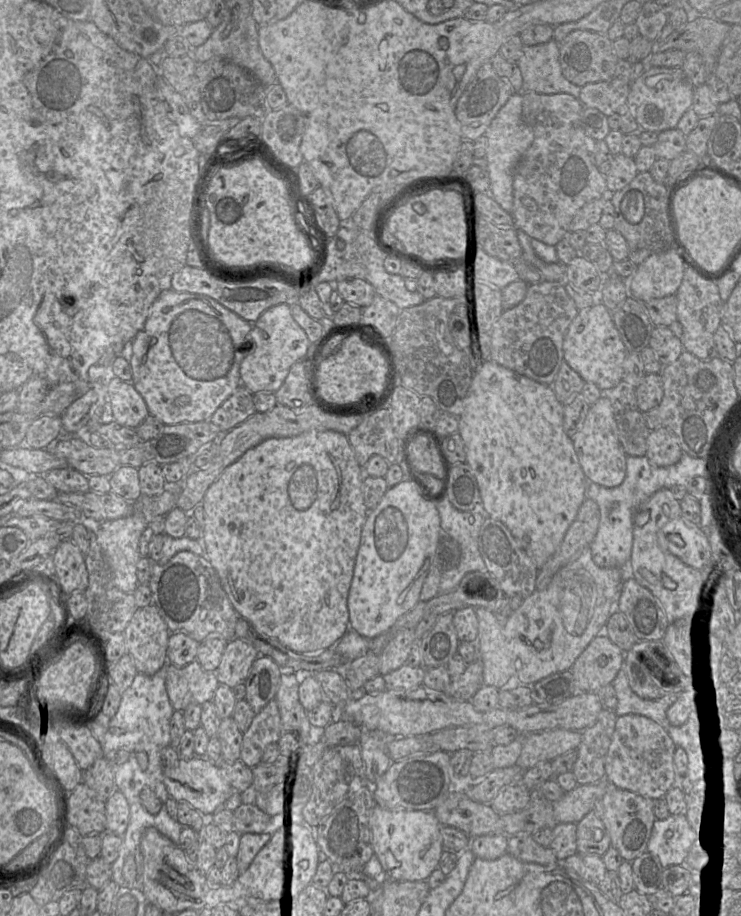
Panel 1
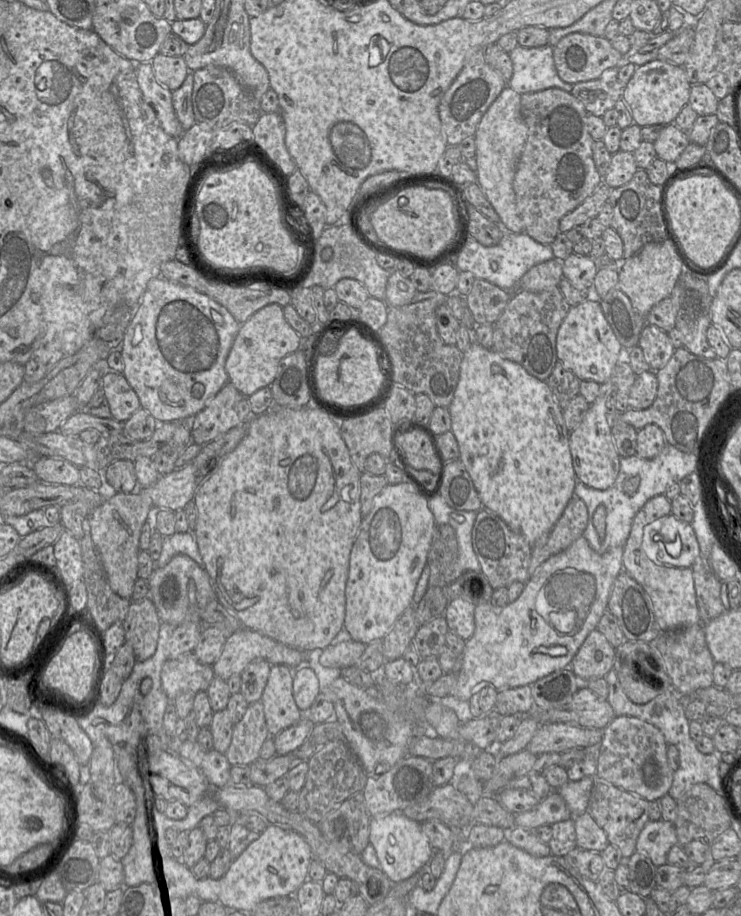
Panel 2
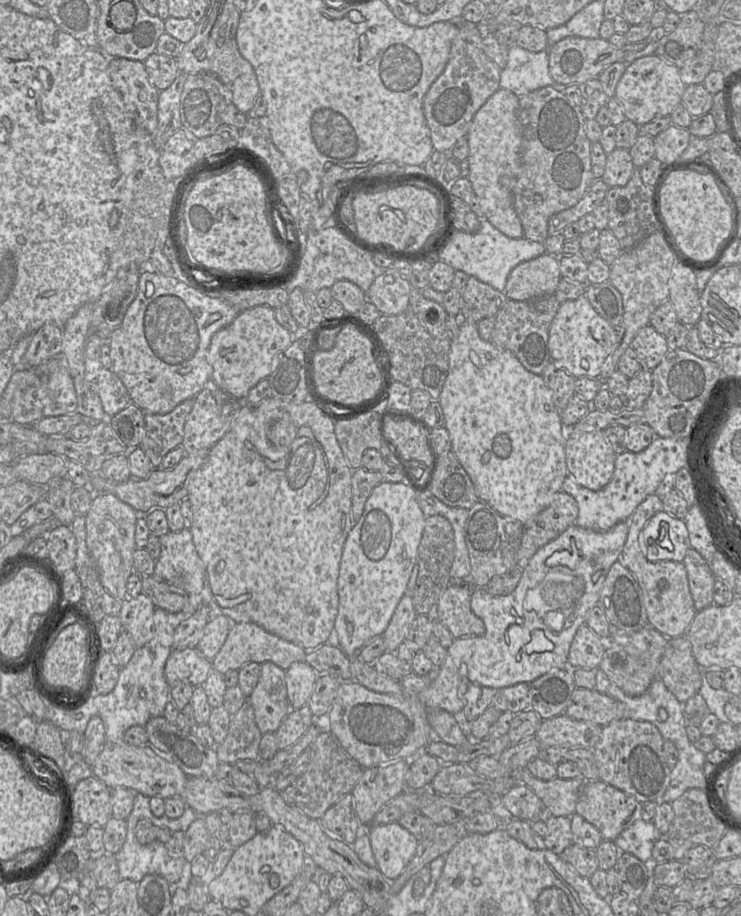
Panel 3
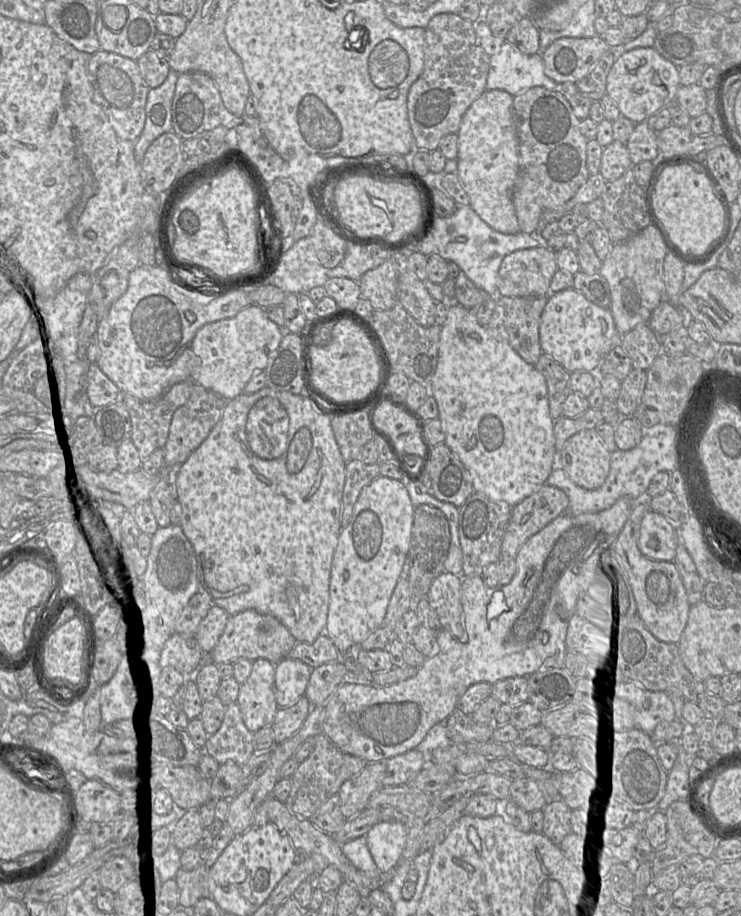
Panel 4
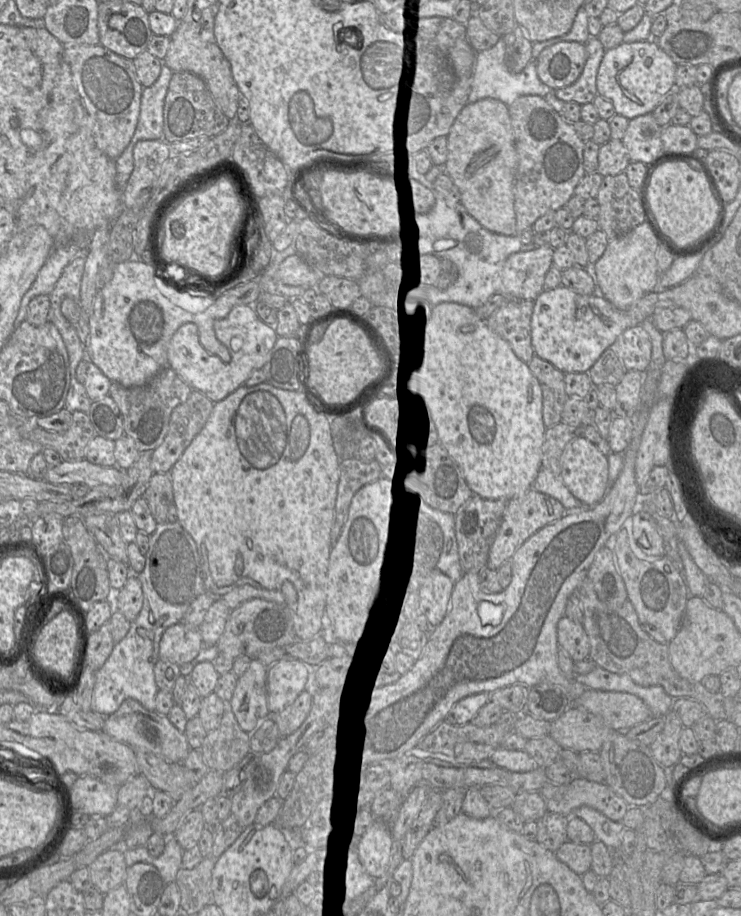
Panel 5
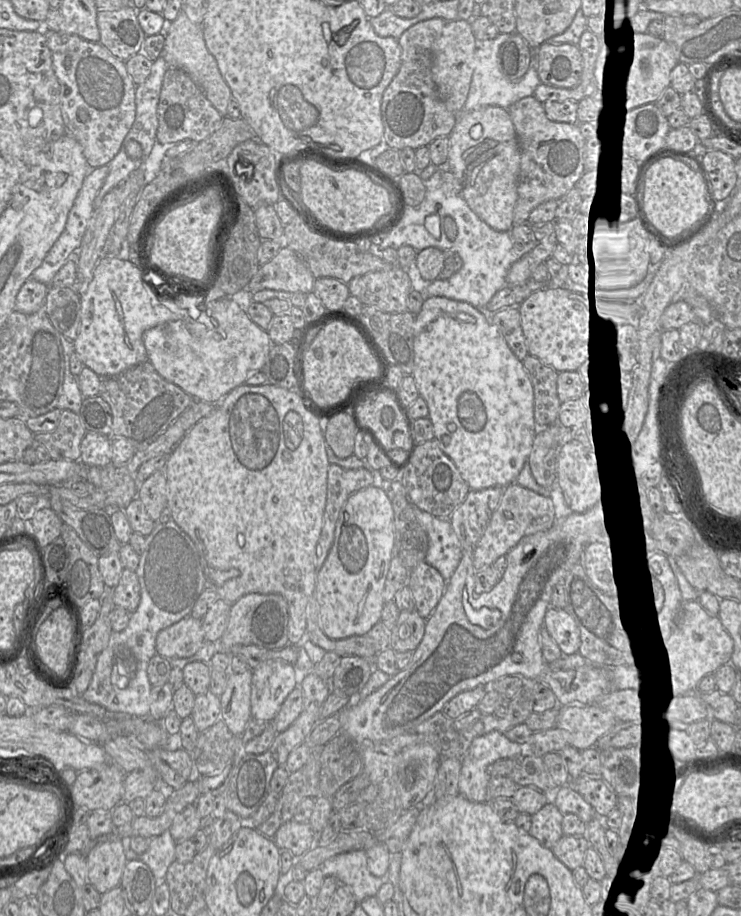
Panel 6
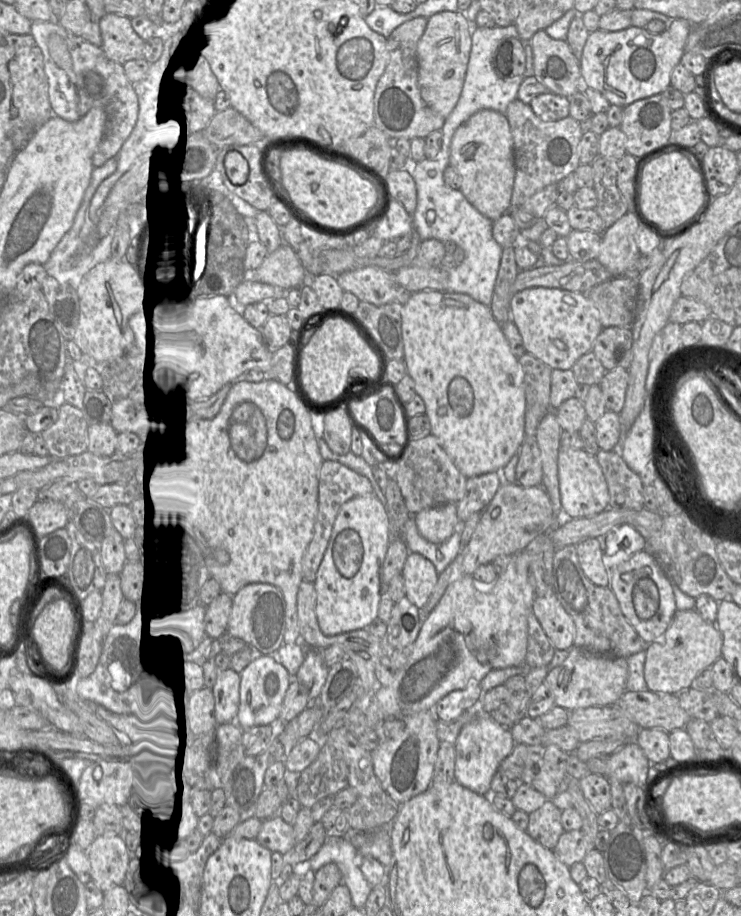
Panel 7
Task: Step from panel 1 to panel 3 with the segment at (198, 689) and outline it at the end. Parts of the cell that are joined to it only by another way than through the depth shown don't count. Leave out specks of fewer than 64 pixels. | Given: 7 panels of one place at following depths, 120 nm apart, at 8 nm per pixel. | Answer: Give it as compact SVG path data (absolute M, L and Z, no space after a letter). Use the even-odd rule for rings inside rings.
M187 647L173 649L166 661L164 674L170 687L181 681L189 681L193 686L198 686L203 685L212 671L212 660L206 658L197 647Z

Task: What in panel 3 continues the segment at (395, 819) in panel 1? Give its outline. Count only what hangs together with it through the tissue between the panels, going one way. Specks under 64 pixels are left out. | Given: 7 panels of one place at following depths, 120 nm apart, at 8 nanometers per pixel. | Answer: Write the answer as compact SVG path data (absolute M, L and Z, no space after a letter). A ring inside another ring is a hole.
M398 822L371 825L368 833L377 868L390 882L404 871L419 841Z

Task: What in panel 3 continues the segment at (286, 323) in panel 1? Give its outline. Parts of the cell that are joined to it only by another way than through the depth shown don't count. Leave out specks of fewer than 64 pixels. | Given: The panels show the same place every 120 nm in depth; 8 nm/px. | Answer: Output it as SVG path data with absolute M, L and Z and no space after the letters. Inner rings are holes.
M259 305L246 309L211 339L207 354L213 368L211 380L235 399L244 401L250 389L274 371L280 354L293 340L294 336L275 319L273 308Z

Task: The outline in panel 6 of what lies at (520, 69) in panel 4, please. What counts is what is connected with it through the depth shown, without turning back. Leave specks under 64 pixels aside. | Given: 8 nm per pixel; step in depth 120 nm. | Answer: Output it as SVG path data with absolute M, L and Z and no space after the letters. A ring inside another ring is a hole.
M499 33L495 38L476 41L476 49L473 58L472 80L462 110L459 113L467 113L483 106L499 106L508 109L518 100L533 96L536 87L541 83L535 69L535 54L532 55L532 66L517 80L508 79L500 70L498 52L500 46L509 39L511 34Z

